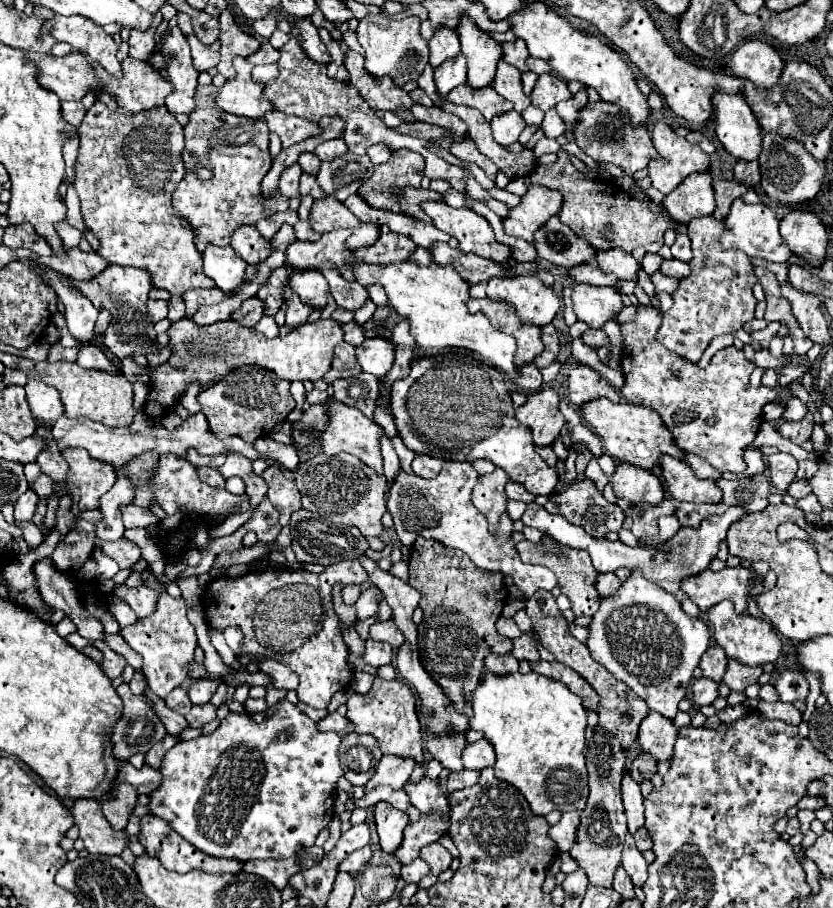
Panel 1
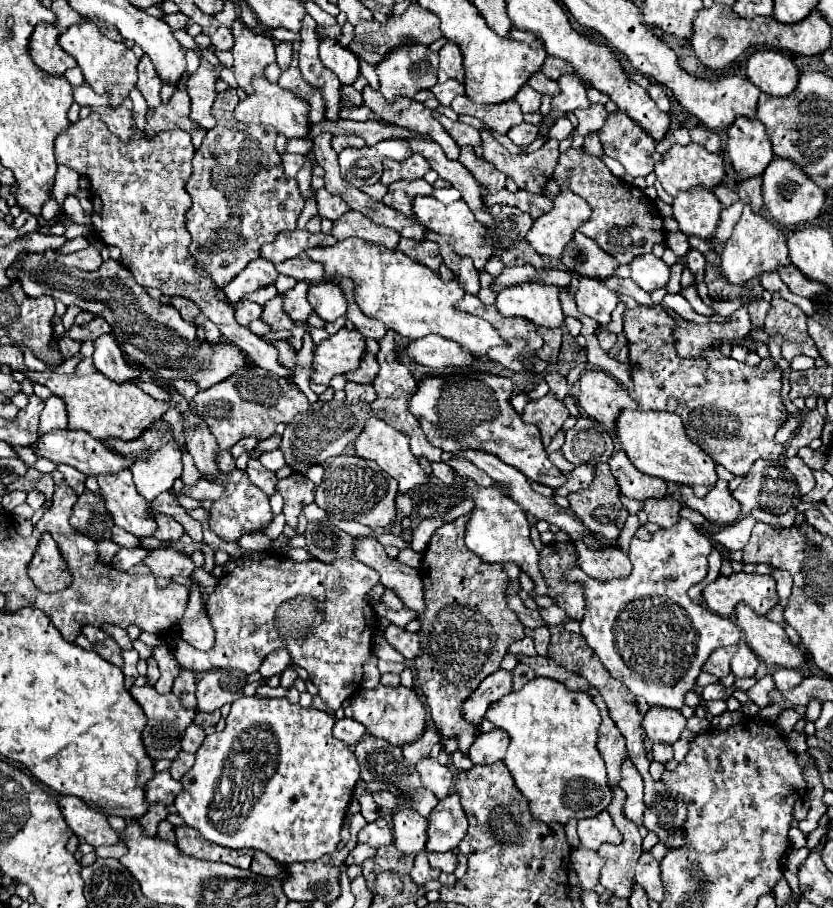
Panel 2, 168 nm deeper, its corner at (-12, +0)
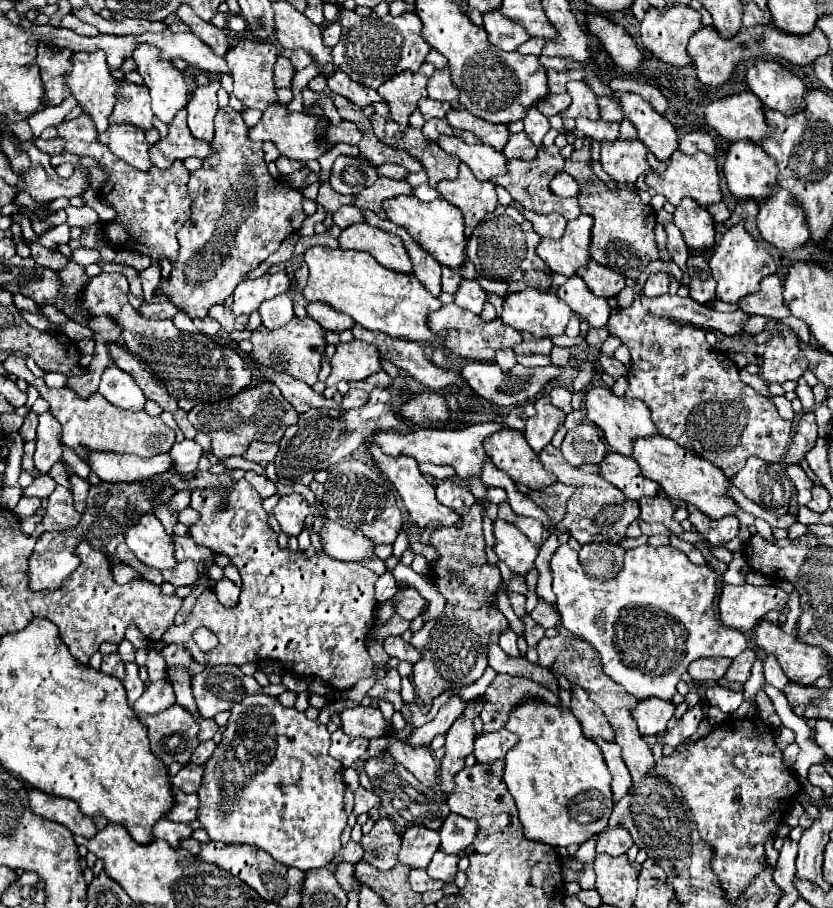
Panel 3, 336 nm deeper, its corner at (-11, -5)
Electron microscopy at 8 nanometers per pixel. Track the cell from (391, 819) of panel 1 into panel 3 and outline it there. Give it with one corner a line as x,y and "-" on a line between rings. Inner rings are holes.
411,826
403,834
399,862
409,868
427,868
433,854
439,850
439,834
425,826

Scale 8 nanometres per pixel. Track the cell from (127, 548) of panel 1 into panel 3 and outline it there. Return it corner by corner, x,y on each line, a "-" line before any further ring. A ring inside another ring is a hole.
179,562
177,564
177,568
173,568
173,570
163,570
163,576
165,576
165,580
169,582
169,584
173,584
175,588
179,588
179,586
189,586
189,584
193,584
197,578
199,578
199,574
197,574
197,564
195,562

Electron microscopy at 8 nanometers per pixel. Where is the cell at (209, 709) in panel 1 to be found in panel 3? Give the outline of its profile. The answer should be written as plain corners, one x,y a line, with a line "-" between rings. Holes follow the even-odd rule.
197,718
197,724
199,724
199,734
197,734
199,742
211,740
211,738
215,736
217,728
219,728
219,726
217,726
213,720
203,720
203,718

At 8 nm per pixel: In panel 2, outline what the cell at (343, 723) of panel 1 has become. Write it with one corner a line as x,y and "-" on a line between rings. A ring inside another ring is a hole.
344,717
334,725
334,737
346,745
356,745
366,735
366,727
352,717

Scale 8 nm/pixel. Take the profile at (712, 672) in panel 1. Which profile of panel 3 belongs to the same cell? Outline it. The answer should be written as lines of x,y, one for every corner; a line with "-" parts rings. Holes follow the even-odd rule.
699,658
697,662
691,662
689,674
695,680
719,680
725,676
729,664
729,658

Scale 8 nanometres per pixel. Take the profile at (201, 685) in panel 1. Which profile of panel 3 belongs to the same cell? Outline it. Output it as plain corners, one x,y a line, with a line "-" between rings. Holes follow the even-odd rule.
207,666
193,676
193,696
201,718
213,718
223,710
231,710
233,704
261,690
255,678
243,674
237,666

